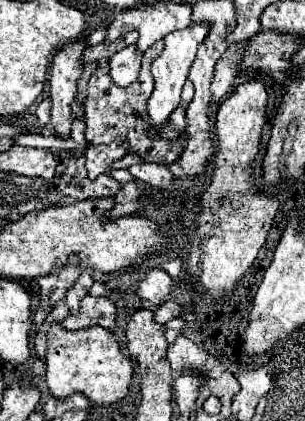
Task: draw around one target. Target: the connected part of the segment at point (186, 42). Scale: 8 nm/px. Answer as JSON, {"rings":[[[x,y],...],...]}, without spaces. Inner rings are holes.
{"rings":[[[201,21],[201,23],[191,23],[189,27],[185,29],[179,29],[179,31],[173,31],[169,33],[163,41],[165,41],[165,49],[163,53],[159,55],[159,59],[153,61],[151,65],[151,75],[155,79],[155,89],[149,97],[149,103],[147,103],[147,111],[149,111],[149,119],[151,119],[151,125],[153,127],[161,127],[169,115],[179,107],[181,103],[181,89],[187,81],[187,75],[189,75],[189,67],[191,63],[195,61],[195,53],[197,53],[197,47],[201,45],[201,41],[207,37],[209,33],[209,23],[207,21]]]}

